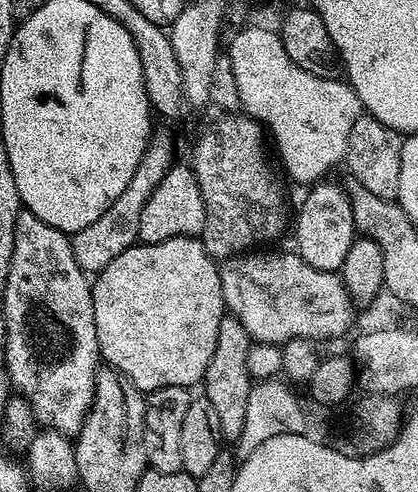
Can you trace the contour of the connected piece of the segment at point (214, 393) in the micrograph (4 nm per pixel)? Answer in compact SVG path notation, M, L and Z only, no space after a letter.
M232 316L225 317L219 324L219 337L215 339L215 352L211 352L211 364L203 379L203 397L211 400L215 412L219 412L219 428L222 439L240 439L243 432L243 420L247 420L247 396L251 396L254 379L247 372L247 352L251 339L247 328L239 324Z

